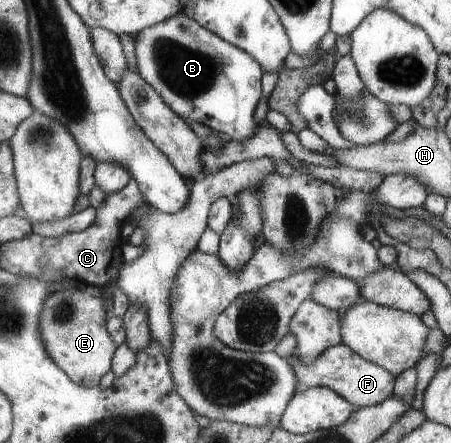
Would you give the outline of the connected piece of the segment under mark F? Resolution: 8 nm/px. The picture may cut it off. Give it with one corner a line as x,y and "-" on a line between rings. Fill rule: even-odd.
343,343
324,350
310,365
304,365
296,354
287,360
292,364
298,376
298,387
308,389
309,387
322,386
334,389
335,392
340,393
351,404
354,404
357,410
383,403
394,394
394,384
397,382
397,377
387,372
386,368
365,360
354,349

